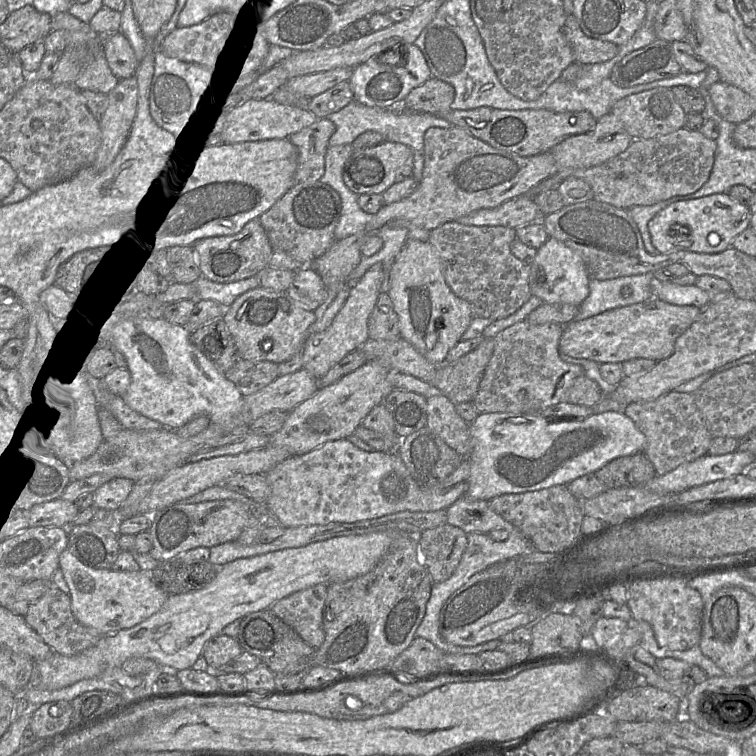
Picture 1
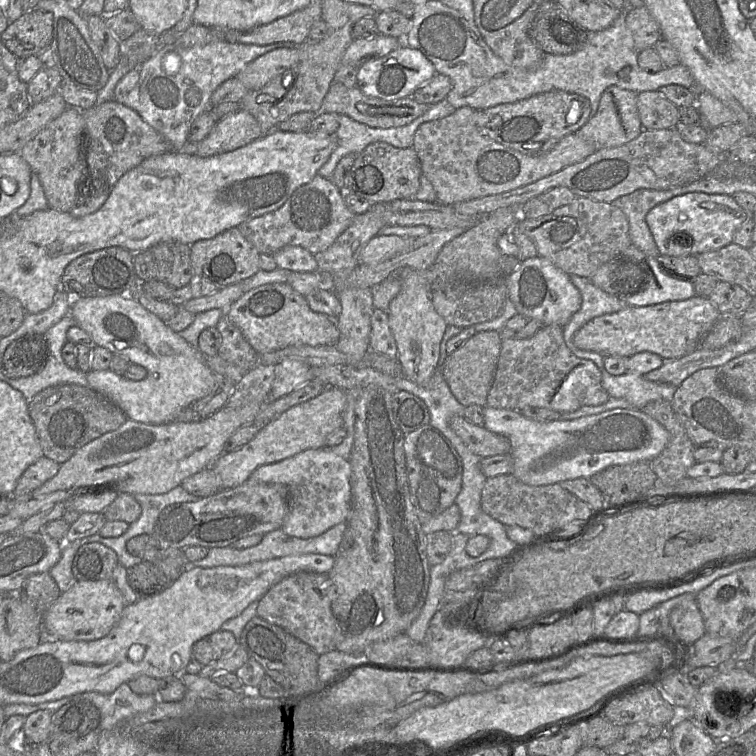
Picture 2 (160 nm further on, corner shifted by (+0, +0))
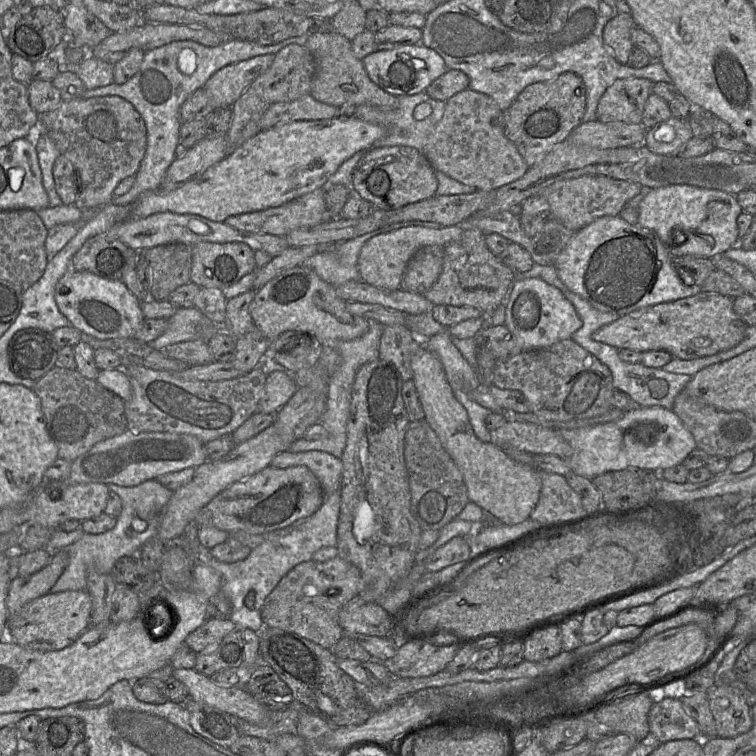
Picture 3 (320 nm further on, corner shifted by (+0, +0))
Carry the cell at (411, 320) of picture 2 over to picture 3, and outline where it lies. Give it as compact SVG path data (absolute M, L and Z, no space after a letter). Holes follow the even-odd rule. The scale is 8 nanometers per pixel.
M419 345L413 354L411 368L425 421L462 473L469 501L505 525L519 524L530 518L542 488L539 471L514 461L501 448L476 437L466 409L454 396L441 361L424 345Z

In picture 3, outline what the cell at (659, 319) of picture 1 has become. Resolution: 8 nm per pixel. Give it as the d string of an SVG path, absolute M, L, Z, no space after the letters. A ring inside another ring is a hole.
M700 291L692 297L644 307L622 315L616 321L594 332L592 338L597 342L610 345L618 350L629 349L641 353L647 351L667 351L673 358L691 360L714 355L735 347L743 340L746 328L747 325L733 310L733 298L717 293Z

